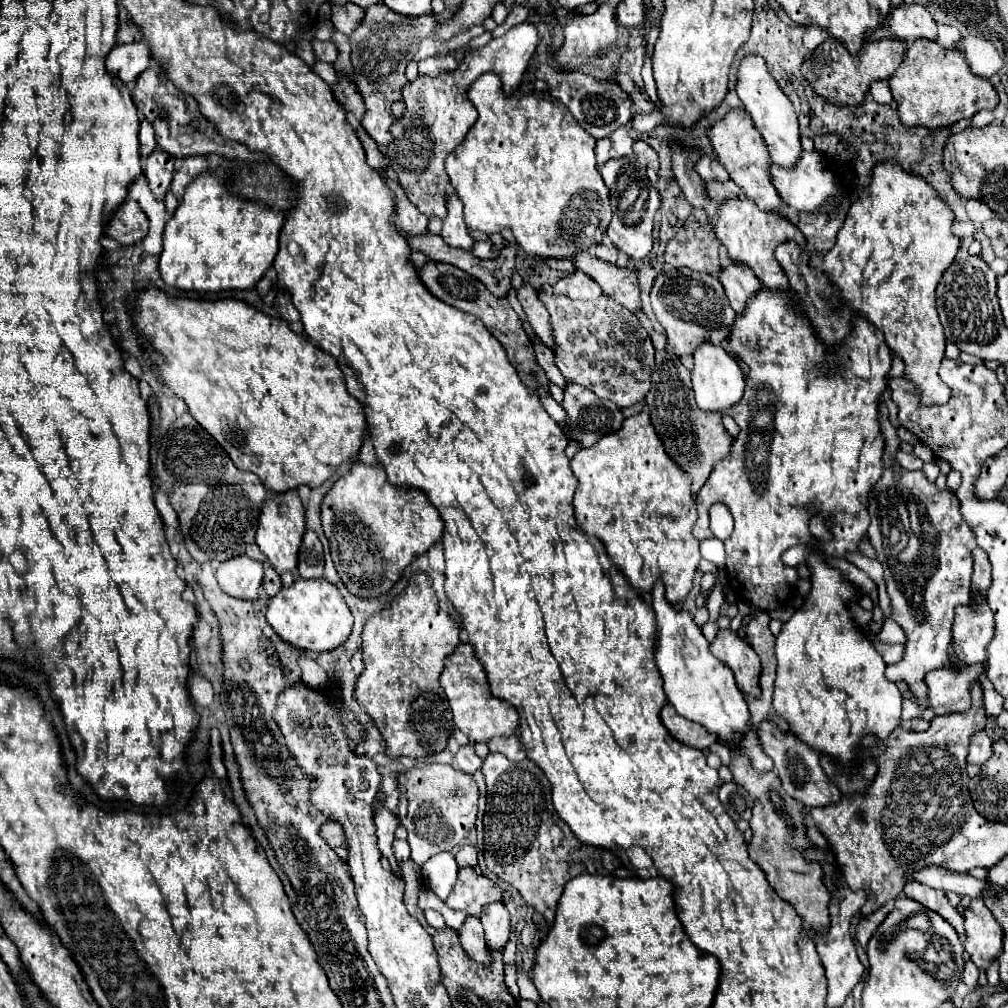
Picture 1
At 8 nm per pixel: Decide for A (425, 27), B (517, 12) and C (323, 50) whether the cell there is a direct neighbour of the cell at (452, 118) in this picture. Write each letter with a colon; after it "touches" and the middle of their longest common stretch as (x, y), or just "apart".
A: touches (390, 134)
B: touches (510, 29)
C: apart

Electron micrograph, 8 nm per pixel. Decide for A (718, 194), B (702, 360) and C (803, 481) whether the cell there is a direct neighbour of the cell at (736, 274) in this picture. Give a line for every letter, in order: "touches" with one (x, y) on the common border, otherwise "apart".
A: apart
B: apart
C: touches (748, 299)

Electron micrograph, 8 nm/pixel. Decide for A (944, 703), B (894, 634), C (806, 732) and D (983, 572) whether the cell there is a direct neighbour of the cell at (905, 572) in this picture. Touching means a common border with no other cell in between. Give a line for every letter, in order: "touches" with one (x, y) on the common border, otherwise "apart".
A: touches (925, 685)
B: touches (902, 629)
C: touches (887, 677)
D: touches (973, 569)

